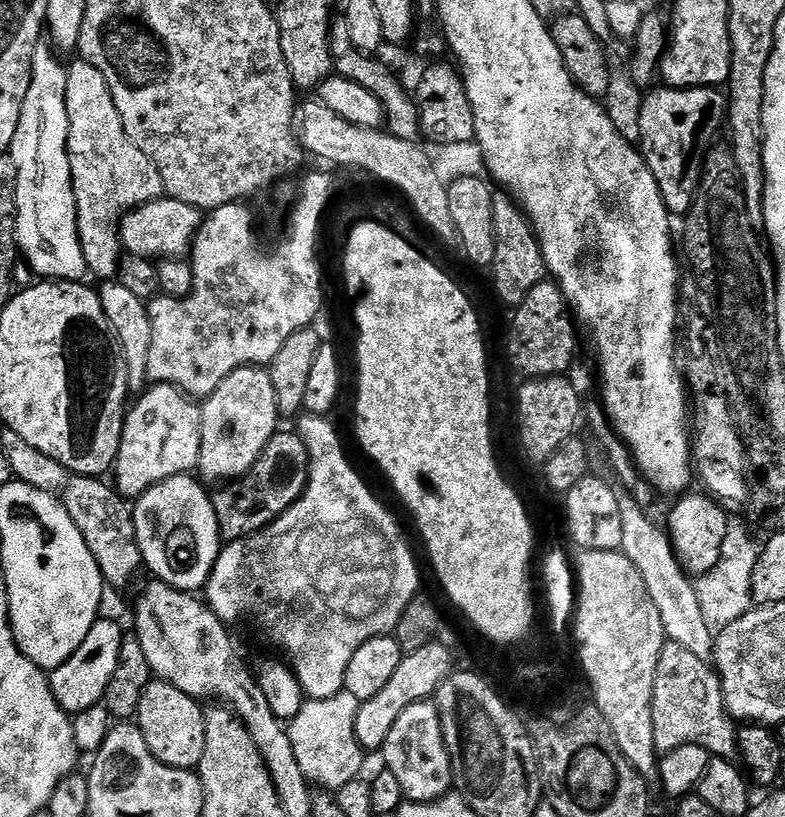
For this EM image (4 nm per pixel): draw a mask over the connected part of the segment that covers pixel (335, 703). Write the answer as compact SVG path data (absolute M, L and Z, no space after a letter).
M339 692L330 699L309 700L287 727L295 760L309 783L337 792L361 775L364 752L356 740L356 718L360 701L349 692Z

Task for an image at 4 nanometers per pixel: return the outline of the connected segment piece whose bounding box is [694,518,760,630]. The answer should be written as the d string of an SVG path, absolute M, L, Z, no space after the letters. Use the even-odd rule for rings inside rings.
M736 518L731 519L726 530L726 542L722 542L722 558L718 558L718 566L699 577L694 584L702 618L711 629L730 626L752 611L752 575L759 557L760 548L751 540L749 530Z

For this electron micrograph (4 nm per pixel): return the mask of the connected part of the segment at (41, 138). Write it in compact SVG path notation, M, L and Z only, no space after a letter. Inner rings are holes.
M37 47L34 58L32 59L32 77L28 83L26 90L26 98L22 102L22 110L18 118L18 130L12 139L12 147L10 149L10 159L16 174L16 248L19 255L24 256L24 260L37 272L39 279L44 282L80 282L89 275L86 266L86 256L82 254L82 242L78 238L78 222L76 218L76 203L74 202L74 190L72 189L72 175L70 174L70 160L68 158L68 103L66 101L66 93L68 91L68 82L64 75L66 72L65 65L60 65L56 61L56 56L51 52L51 47Z

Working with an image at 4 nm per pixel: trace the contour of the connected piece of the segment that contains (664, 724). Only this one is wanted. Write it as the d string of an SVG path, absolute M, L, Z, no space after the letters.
M665 643L658 658L658 670L652 691L652 722L657 753L678 746L702 746L709 757L735 761L737 725L724 709L720 679L709 665L685 646Z

